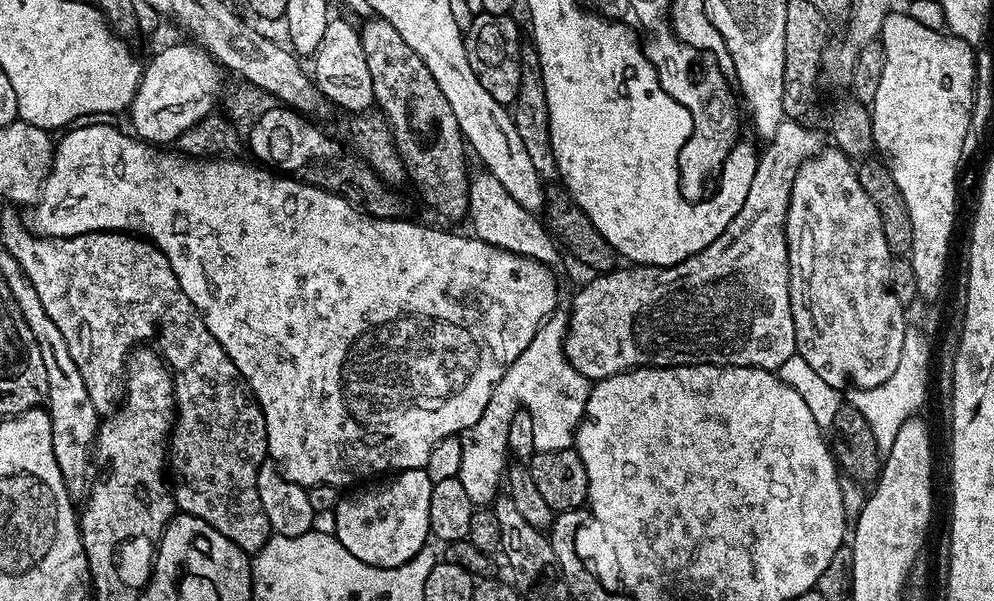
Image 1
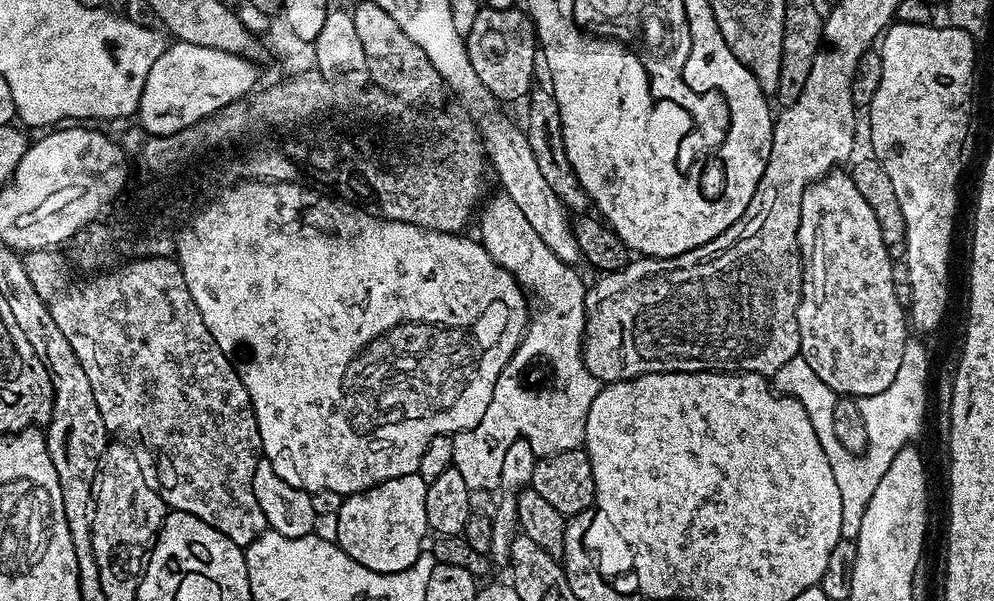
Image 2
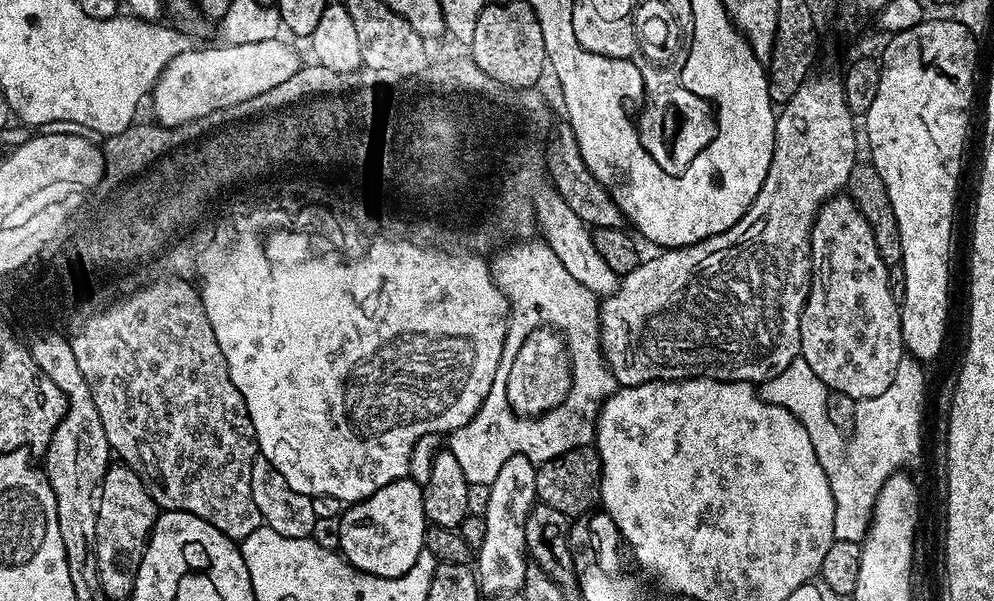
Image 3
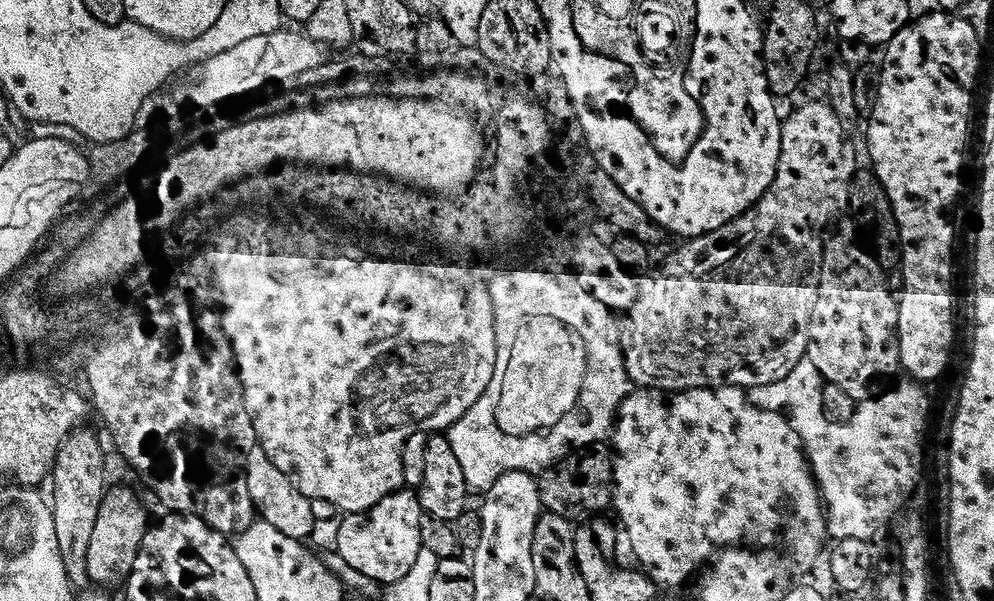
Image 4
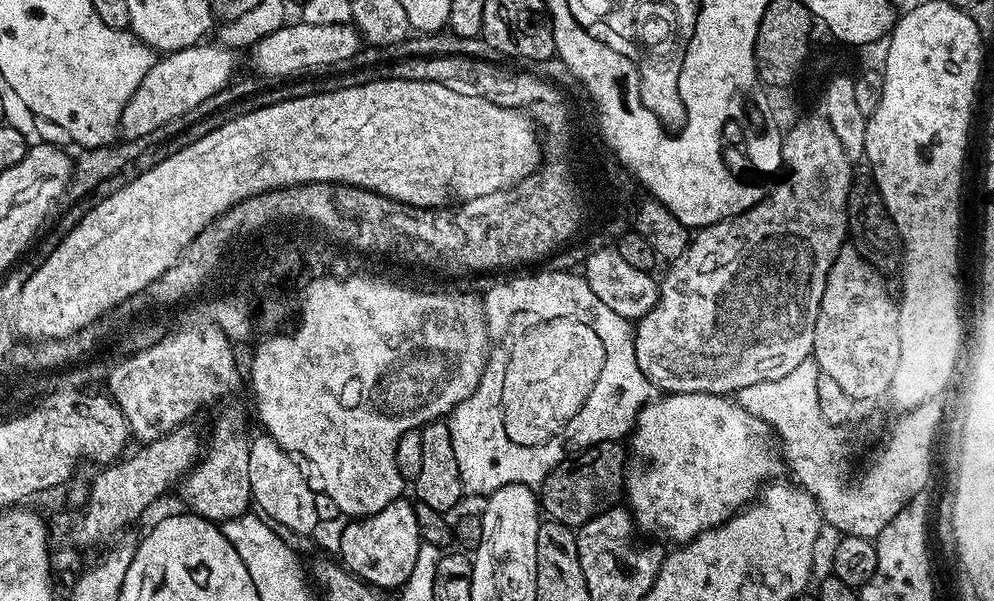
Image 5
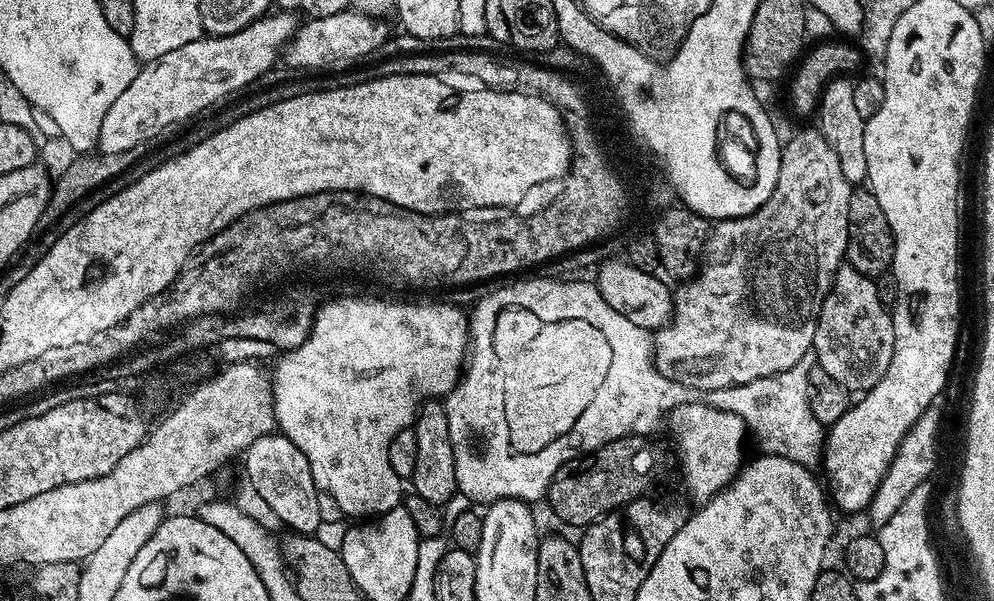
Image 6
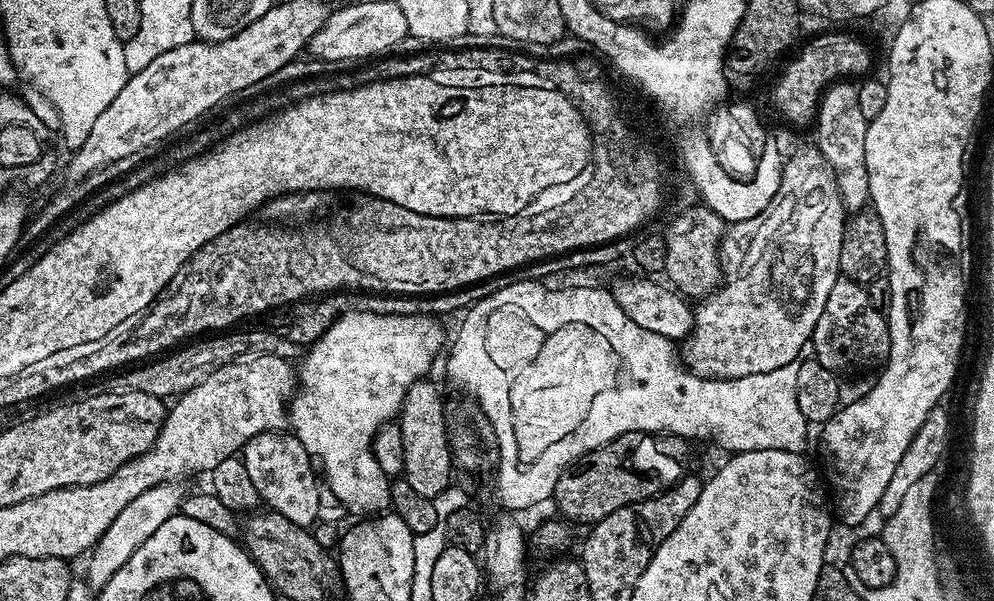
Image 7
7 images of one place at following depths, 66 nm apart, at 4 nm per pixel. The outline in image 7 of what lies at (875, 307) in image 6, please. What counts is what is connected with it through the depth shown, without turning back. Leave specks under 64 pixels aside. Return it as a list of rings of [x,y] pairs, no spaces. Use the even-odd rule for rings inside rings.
[[[843,278],[836,281],[830,298],[826,298],[822,318],[818,318],[818,326],[814,326],[810,348],[816,351],[814,359],[819,364],[837,374],[852,372],[855,368],[876,370],[887,361],[890,354],[888,321],[885,313],[874,310],[874,302],[870,302],[865,285]]]

